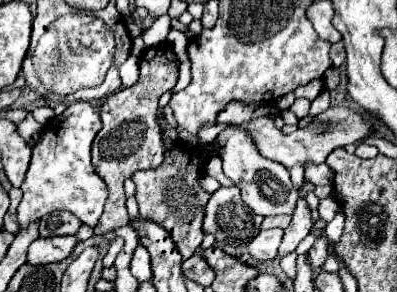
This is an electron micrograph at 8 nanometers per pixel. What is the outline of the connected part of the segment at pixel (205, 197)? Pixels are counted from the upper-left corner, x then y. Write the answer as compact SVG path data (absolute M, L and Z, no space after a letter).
M163 134L165 158L161 166L151 170L139 170L133 174L133 182L137 186L137 202L139 216L145 220L155 220L171 234L177 250L183 260L191 258L203 242L203 216L205 206L211 198L211 192L205 192L199 184L205 174L205 158L201 156L199 146L185 144L181 140L171 140Z

